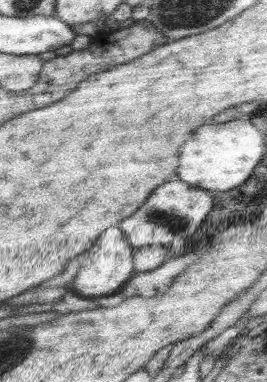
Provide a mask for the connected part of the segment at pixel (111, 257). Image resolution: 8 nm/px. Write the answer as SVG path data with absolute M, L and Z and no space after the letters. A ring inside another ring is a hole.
M117 225L101 233L93 247L81 255L81 268L72 279L69 289L79 296L94 299L118 291L134 274L133 247L129 245L125 234Z

